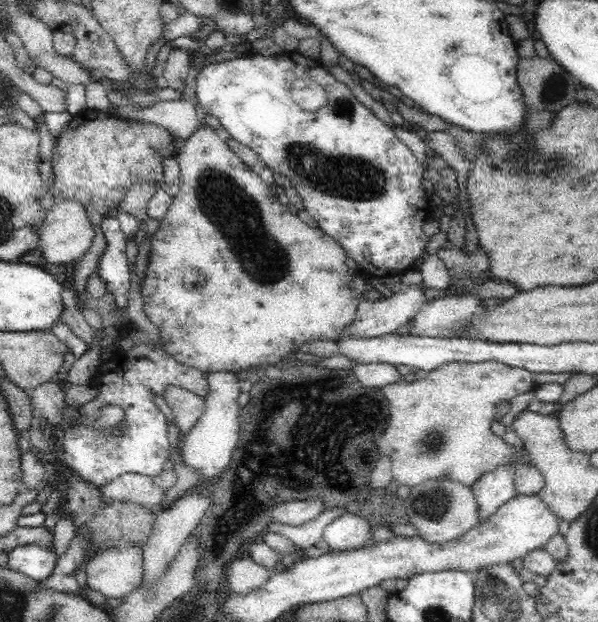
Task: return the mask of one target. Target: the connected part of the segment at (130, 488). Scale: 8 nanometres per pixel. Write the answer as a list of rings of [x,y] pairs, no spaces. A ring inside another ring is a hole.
[[[126,473],[100,489],[99,504],[101,508],[104,508],[112,502],[128,502],[129,500],[138,506],[151,508],[160,504],[164,491],[153,483],[151,476]]]

